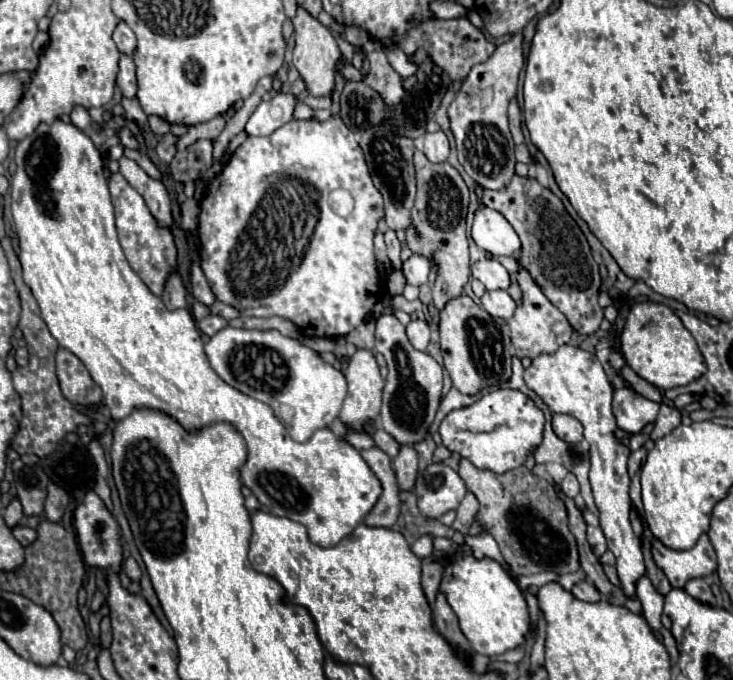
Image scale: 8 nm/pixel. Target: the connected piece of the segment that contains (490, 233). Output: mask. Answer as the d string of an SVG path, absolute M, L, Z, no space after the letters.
M480 207L472 225L472 239L476 245L494 257L510 257L520 251L520 239L512 225L498 215L498 211Z

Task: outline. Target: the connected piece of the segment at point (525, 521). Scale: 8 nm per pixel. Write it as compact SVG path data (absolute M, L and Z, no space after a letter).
M460 459L458 475L464 479L466 489L476 495L480 509L470 525L470 535L488 533L496 539L504 559L516 575L532 575L542 571L574 573L580 569L576 539L568 529L568 515L556 489L542 477L536 477L526 465L506 471L502 475L478 469L468 459Z

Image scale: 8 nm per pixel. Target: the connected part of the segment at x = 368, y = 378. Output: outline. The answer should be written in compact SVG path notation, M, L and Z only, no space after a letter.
M356 349L356 353L350 357L350 363L348 363L344 375L346 375L346 381L348 381L348 395L344 399L340 419L350 427L360 429L364 425L364 421L378 417L380 405L382 405L384 379L380 377L380 367L376 363L374 351L372 349Z

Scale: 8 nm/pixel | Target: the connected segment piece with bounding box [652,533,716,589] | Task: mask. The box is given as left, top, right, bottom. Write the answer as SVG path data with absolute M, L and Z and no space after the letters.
M704 533L688 551L676 551L652 539L652 559L664 571L672 587L684 589L686 581L702 579L716 571L716 553L708 535Z

